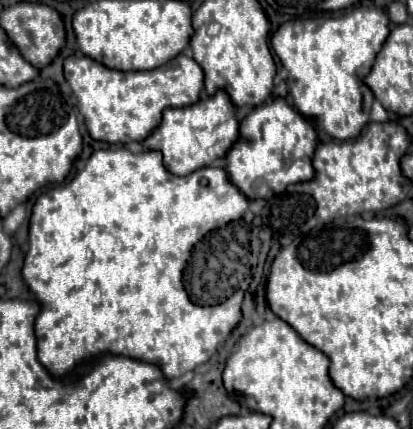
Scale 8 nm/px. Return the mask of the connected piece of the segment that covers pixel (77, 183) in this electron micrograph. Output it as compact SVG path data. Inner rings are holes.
M111 145L108 149L94 152L84 169L68 184L54 186L44 194L40 194L30 216L30 228L28 228L30 248L24 256L22 278L40 304L40 316L36 318L36 338L38 338L38 360L42 362L42 366L54 378L66 378L68 374L76 372L80 364L92 362L104 354L112 354L112 356L130 356L134 360L156 364L162 368L166 378L180 378L182 374L192 372L196 370L196 366L208 362L210 356L216 352L218 342L222 342L242 318L240 312L242 296L246 284L252 280L252 268L258 262L258 250L260 250L260 242L254 236L252 220L254 214L248 210L246 196L240 194L240 190L228 182L228 174L222 168L202 168L188 176L174 176L162 166L160 152L146 150L140 154L132 154L124 145Z

